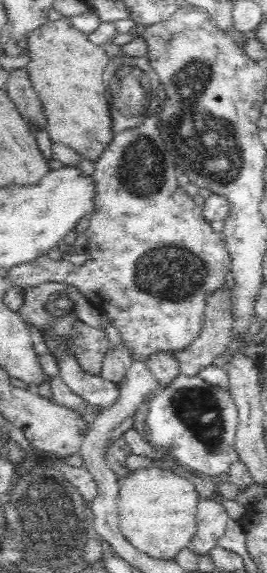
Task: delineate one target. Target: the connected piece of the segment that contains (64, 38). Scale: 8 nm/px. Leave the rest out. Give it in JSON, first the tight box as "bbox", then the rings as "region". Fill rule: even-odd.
{"bbox":[28,19,114,165],"region":[[[63,19],[46,21],[30,32],[28,48],[28,76],[41,99],[45,130],[52,144],[72,148],[81,159],[85,158],[96,165],[114,137],[113,119],[103,80],[109,62],[105,50]]]}

